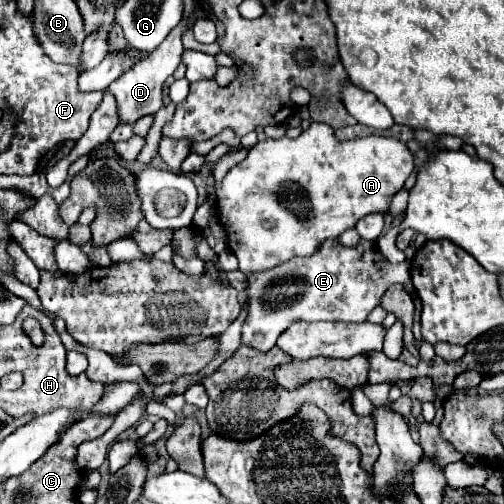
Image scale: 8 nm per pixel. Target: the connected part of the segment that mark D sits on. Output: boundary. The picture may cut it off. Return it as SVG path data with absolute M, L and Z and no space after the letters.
M180 23L178 27L174 27L174 31L170 31L170 35L166 37L166 41L152 51L150 55L146 55L144 59L140 59L130 71L126 71L122 77L118 77L108 91L116 97L118 101L118 113L120 113L120 121L130 121L134 123L136 119L140 119L142 115L150 115L156 113L164 103L162 103L162 87L164 81L176 71L176 67L180 65L180 55L182 55L182 31L184 31L186 23Z

